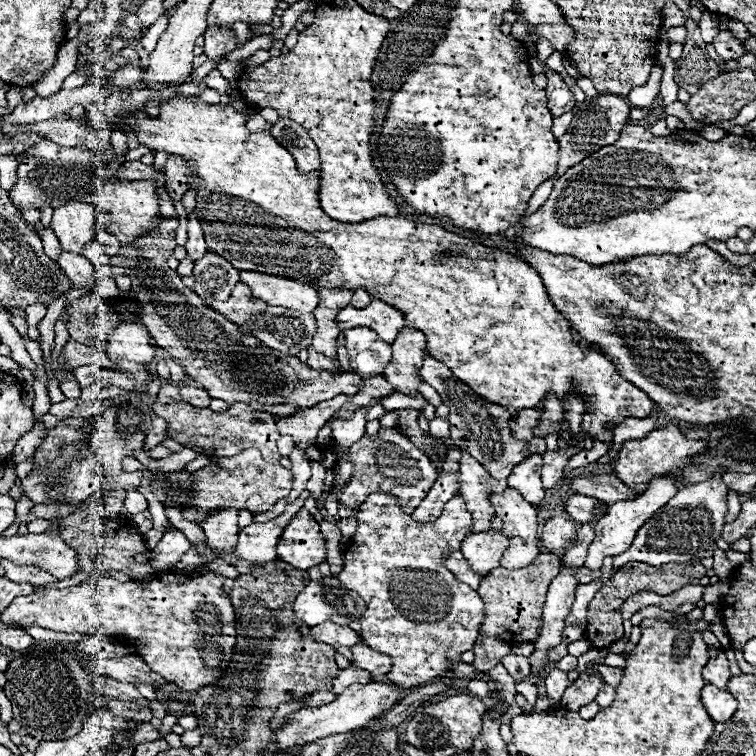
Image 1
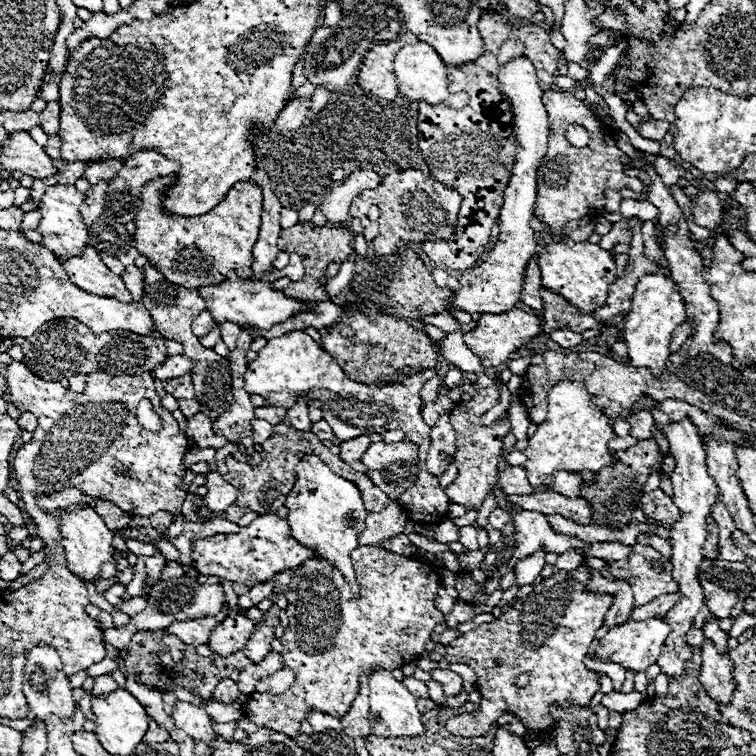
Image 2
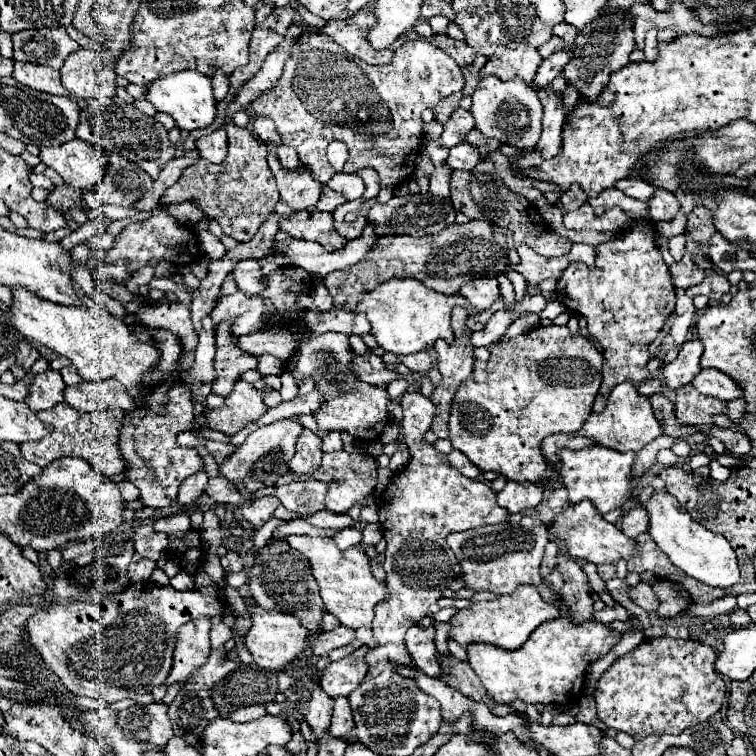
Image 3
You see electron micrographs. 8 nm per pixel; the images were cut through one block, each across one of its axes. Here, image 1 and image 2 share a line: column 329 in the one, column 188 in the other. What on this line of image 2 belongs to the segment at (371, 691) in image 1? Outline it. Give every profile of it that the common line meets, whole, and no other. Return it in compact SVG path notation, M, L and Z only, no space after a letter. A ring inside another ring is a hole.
M178 700L174 704L174 710L170 716L174 718L176 728L184 730L194 742L212 744L218 738L216 730L212 728L212 720L204 708L198 708L198 706L192 706L188 702Z

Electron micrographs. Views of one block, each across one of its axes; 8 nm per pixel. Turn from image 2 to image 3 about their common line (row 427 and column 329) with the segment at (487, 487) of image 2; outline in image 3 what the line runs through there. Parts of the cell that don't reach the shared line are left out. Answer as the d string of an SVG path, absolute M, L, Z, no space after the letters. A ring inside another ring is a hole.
M324 452L322 454L322 464L318 470L312 472L312 478L316 480L322 480L326 482L330 488L328 488L328 494L326 494L326 508L330 512L336 512L336 514L346 514L356 502L364 500L366 496L370 496L378 484L378 478L376 478L376 460L370 456L370 454L360 454L360 452Z

